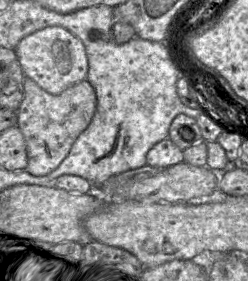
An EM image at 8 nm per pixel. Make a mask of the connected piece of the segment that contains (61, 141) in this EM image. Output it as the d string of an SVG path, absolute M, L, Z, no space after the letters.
M29 77L24 79L24 97L17 110L17 125L27 145L27 167L32 175L44 176L66 158L78 136L89 126L97 105L96 92L85 79L60 94L43 90Z

